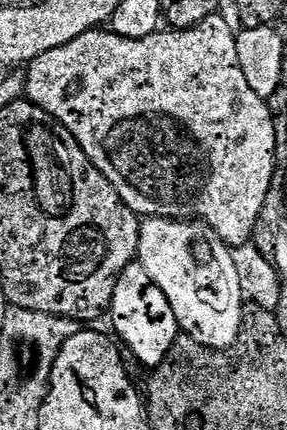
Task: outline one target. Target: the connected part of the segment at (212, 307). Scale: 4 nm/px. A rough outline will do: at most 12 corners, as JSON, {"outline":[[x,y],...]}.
{"outline":[[149,217],[137,259],[192,339],[237,342],[243,294],[228,243]]}

